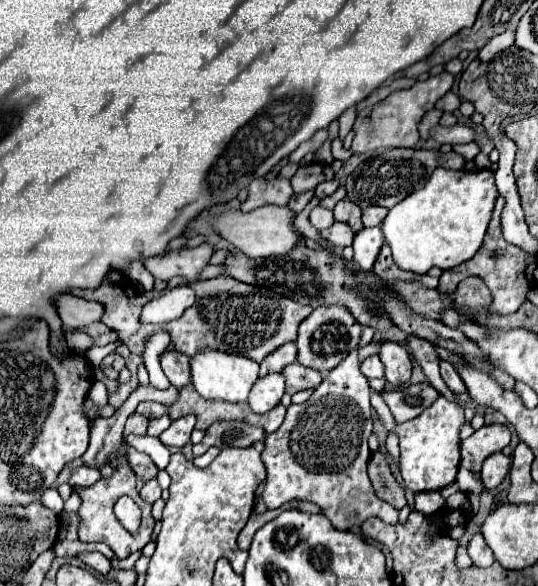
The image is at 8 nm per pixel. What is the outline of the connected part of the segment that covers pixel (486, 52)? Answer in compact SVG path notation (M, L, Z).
M505 31L505 33L497 35L495 39L491 39L491 41L479 51L479 61L481 61L481 63L487 63L487 61L493 59L499 51L511 47L511 45L513 45L513 39L515 39L513 33L515 33L515 31Z

